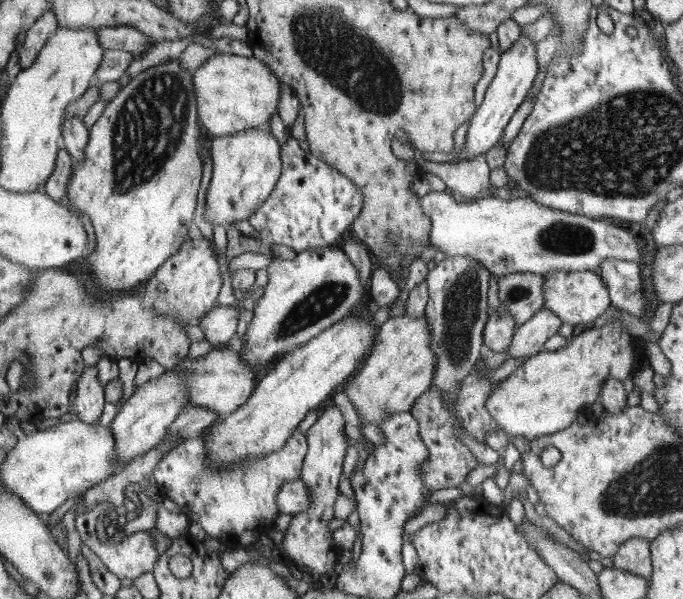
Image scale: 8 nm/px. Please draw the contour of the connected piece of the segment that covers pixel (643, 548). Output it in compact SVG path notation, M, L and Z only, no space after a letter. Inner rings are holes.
M644 538L626 540L613 556L613 566L616 569L642 576L650 581L653 574L650 542Z

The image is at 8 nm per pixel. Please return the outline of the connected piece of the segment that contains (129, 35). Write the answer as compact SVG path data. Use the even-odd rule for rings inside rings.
M130 24L98 28L98 38L101 39L102 47L128 51L133 58L148 55L154 47L154 40L150 36Z

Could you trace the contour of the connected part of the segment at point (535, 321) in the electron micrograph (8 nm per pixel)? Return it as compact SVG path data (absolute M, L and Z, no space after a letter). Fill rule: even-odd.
M542 307L530 320L518 327L513 344L506 349L507 360L530 358L543 350L546 340L560 330L562 323L554 312Z

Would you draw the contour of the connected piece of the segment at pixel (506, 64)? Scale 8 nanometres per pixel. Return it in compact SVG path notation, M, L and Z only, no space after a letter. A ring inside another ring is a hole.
M520 36L514 46L501 54L497 66L497 72L486 90L486 95L480 108L475 111L473 118L468 126L464 147L459 150L457 156L450 160L449 164L461 164L469 162L478 156L485 155L499 144L503 136L505 127L510 123L516 110L525 102L529 91L532 88L536 74L538 73L538 64L536 56L536 47L528 36Z

